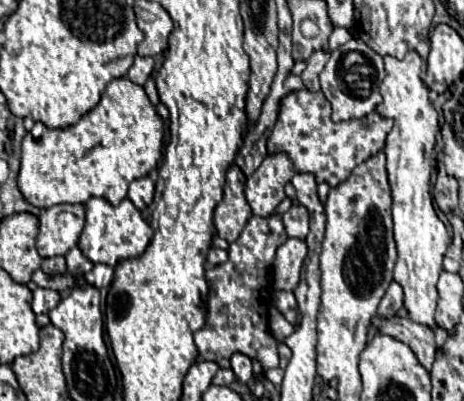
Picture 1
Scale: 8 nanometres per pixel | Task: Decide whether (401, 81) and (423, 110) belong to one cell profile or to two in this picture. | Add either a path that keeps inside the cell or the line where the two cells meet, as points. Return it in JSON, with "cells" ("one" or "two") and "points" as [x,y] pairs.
{"cells":"one","points":[[403,93],[424,108]]}

